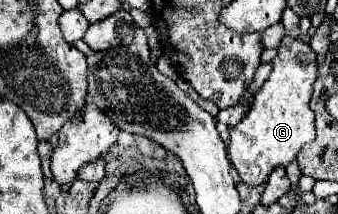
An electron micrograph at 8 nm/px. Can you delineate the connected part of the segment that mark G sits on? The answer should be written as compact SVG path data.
M284 37L278 55L272 59L272 73L262 89L256 93L248 115L230 129L228 157L246 185L262 185L278 165L288 165L306 141L314 141L314 113L308 103L312 97L312 85L318 77L316 53L308 43L292 37Z

